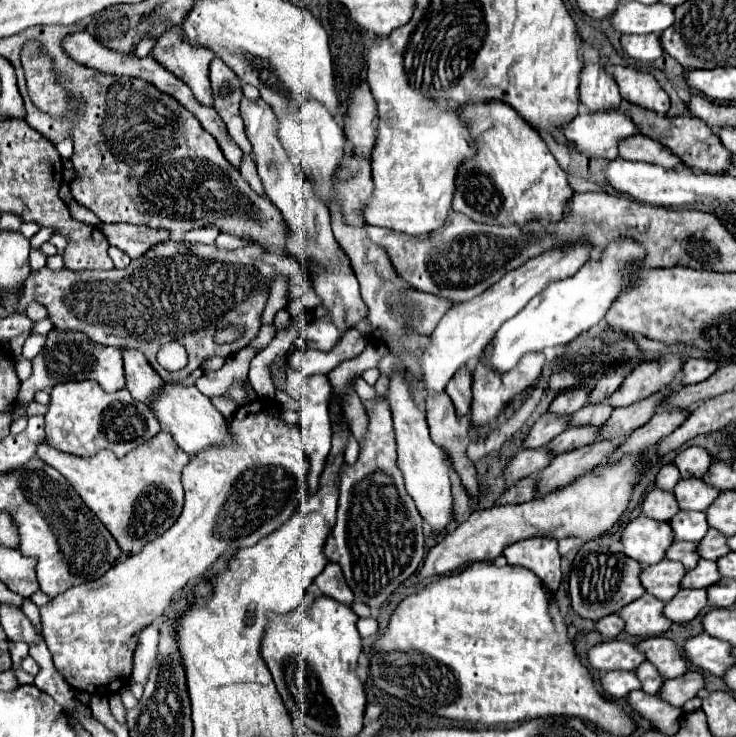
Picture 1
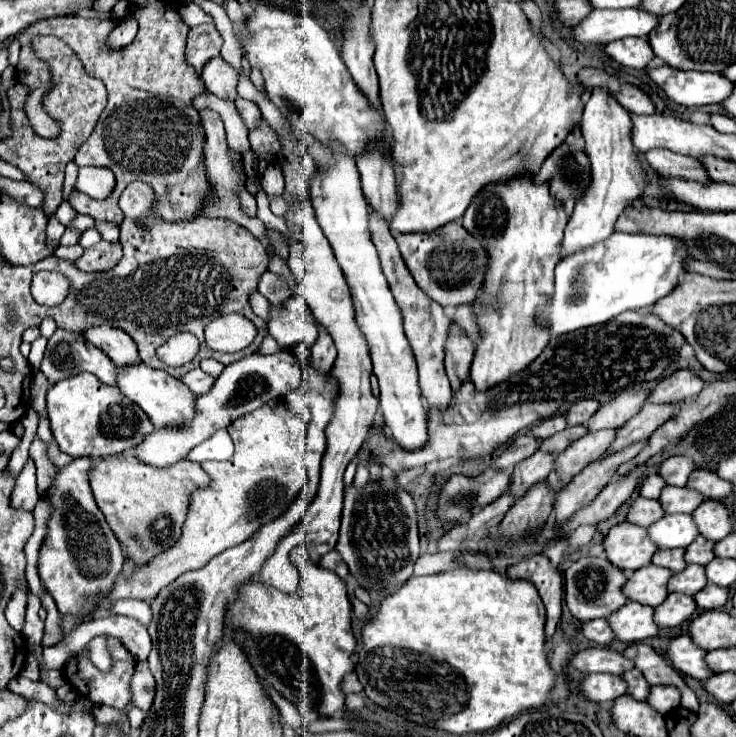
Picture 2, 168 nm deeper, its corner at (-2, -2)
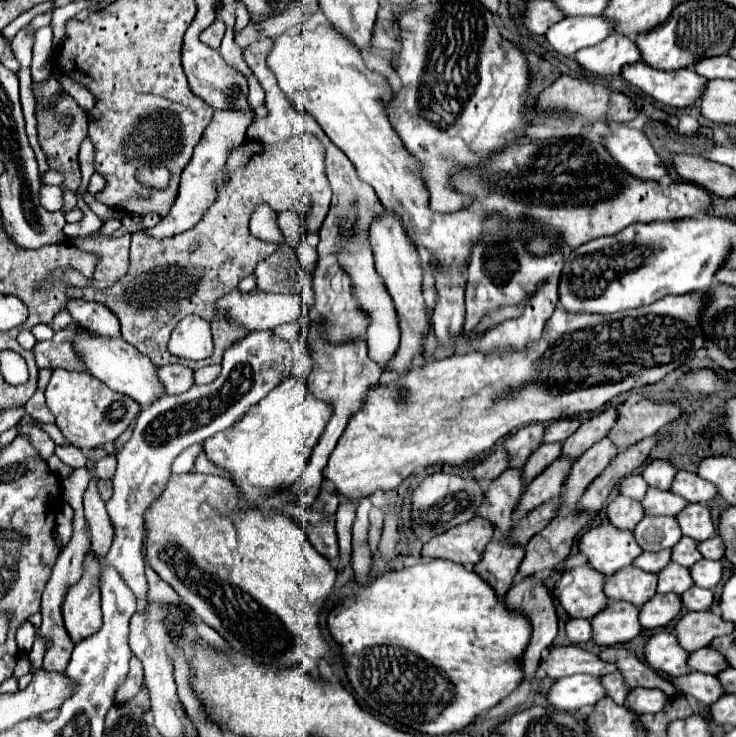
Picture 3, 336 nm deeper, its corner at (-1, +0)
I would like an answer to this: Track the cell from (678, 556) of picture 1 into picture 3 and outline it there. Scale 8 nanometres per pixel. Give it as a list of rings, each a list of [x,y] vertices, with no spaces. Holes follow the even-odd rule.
[[[659,550],[659,552],[643,552],[635,558],[635,566],[645,572],[659,572],[671,562],[671,550]]]

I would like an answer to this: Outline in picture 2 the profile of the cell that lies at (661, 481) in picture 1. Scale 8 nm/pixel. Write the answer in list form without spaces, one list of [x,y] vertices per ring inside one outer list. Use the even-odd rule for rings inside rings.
[[[648,474],[644,480],[642,480],[642,486],[640,486],[640,494],[646,496],[646,498],[660,498],[660,490],[664,488],[664,478],[660,478],[660,474]]]

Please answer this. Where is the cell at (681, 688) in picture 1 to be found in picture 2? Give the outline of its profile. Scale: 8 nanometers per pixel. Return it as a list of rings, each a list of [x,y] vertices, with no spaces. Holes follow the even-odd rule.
[[[652,686],[648,704],[654,710],[658,710],[660,714],[668,714],[676,706],[680,706],[680,698],[682,698],[682,694],[680,694],[680,690],[676,690],[676,686]]]

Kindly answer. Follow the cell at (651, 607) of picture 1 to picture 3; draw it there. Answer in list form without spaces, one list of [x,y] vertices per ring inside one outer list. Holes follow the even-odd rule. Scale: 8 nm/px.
[[[609,602],[597,616],[591,618],[593,642],[597,646],[625,644],[641,632],[639,608],[627,602]]]

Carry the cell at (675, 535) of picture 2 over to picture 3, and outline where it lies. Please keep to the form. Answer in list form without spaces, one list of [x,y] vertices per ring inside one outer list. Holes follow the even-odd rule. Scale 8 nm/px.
[[[645,516],[633,530],[637,544],[643,550],[663,550],[673,548],[681,540],[681,528],[671,516]]]

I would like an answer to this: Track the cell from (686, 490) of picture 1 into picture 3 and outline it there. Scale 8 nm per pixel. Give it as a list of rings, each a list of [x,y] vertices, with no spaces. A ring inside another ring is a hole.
[[[649,488],[641,504],[645,514],[649,516],[677,516],[687,506],[687,502],[681,496],[657,488]]]

